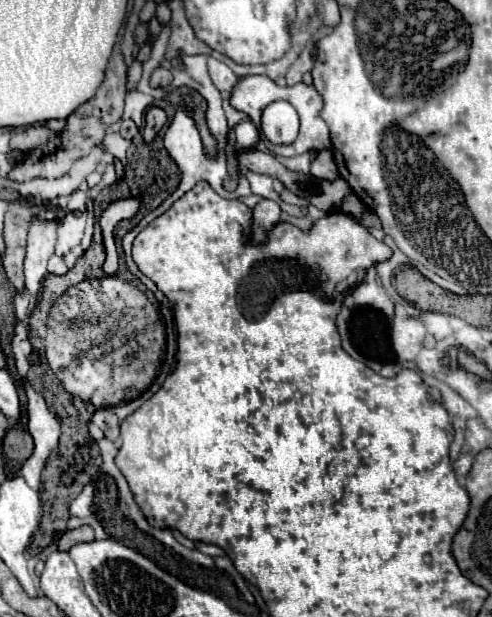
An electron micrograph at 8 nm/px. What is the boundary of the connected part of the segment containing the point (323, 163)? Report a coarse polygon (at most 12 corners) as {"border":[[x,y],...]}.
{"border":[[317,153],[311,175],[325,181],[339,177],[333,153]]}

